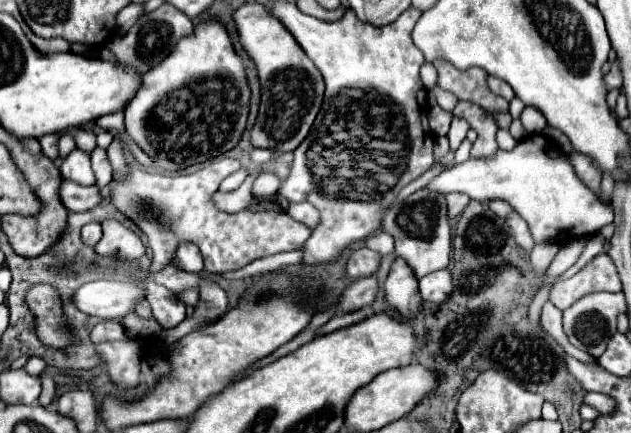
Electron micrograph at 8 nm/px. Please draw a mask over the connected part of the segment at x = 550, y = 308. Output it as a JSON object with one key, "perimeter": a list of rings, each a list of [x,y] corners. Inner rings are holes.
{"perimeter":[[[546,303],[542,307],[542,319],[540,319],[540,325],[550,333],[554,335],[554,339],[558,339],[558,343],[564,347],[564,351],[572,357],[576,357],[578,361],[584,361],[584,363],[596,363],[596,359],[586,353],[586,351],[580,351],[576,349],[568,339],[566,339],[566,333],[562,329],[562,311],[558,307],[554,307],[552,303]]]}

